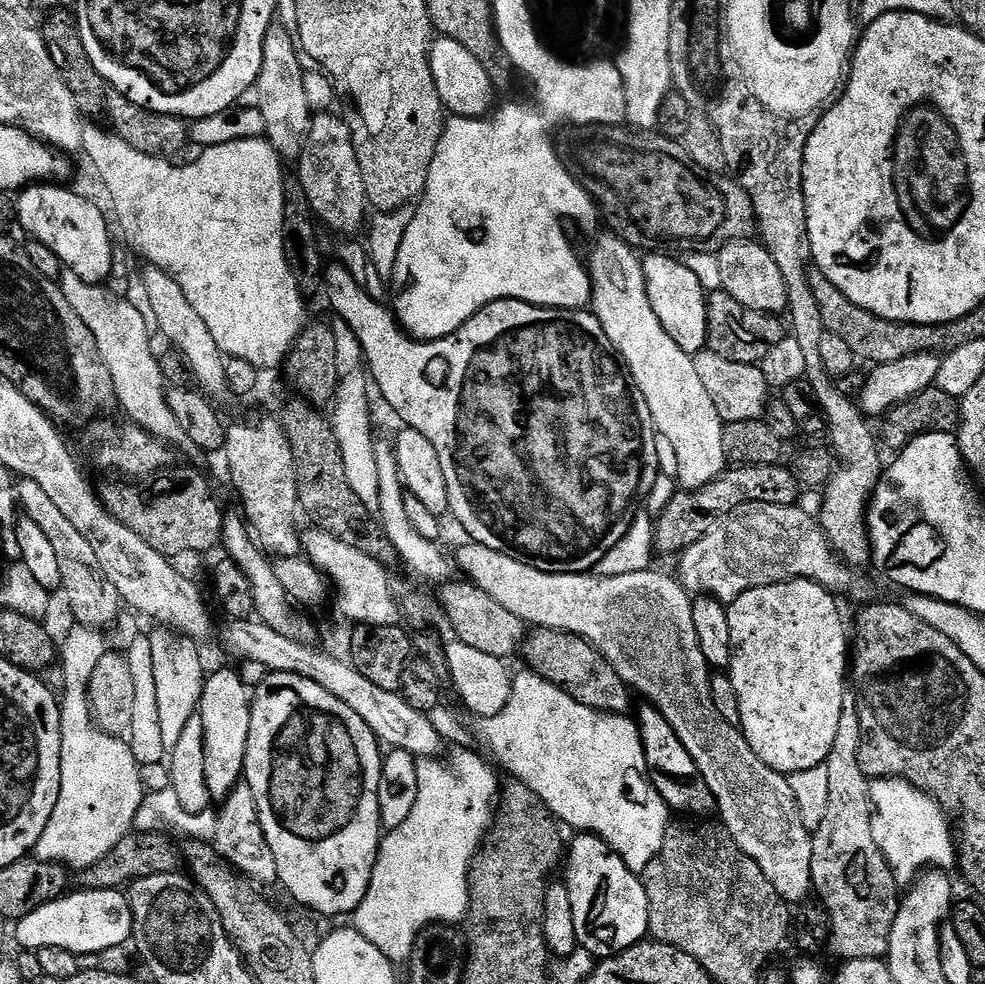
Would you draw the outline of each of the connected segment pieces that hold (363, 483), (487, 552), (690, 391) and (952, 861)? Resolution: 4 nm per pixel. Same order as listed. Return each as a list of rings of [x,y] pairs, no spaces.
[[[360,369],[356,372],[349,374],[340,379],[340,384],[336,388],[336,398],[332,403],[333,414],[330,414],[330,421],[333,426],[334,435],[338,439],[338,445],[342,452],[342,458],[344,458],[344,466],[346,466],[346,475],[350,487],[356,493],[356,496],[360,498],[360,502],[366,506],[368,511],[373,515],[379,515],[381,508],[381,496],[378,494],[378,467],[376,465],[375,437],[372,438],[370,432],[370,412],[368,410],[368,388],[370,392],[370,386],[368,383],[367,373]]]
[[[472,543],[468,546],[457,549],[454,554],[454,560],[457,564],[457,567],[459,569],[461,567],[466,572],[464,574],[469,578],[471,583],[477,584],[480,589],[485,590],[485,592],[490,594],[490,596],[494,598],[496,602],[499,602],[502,604],[502,606],[505,606],[506,610],[510,610],[512,614],[522,618],[527,625],[530,625],[534,628],[553,628],[559,632],[572,632],[574,635],[582,637],[582,639],[587,640],[589,644],[593,644],[596,649],[598,649],[598,651],[603,654],[605,658],[610,661],[610,663],[612,663],[614,670],[619,676],[621,676],[621,678],[624,680],[624,683],[628,685],[629,689],[635,690],[637,693],[640,691],[642,695],[649,696],[649,698],[652,699],[649,701],[651,701],[655,707],[659,708],[660,713],[663,714],[663,716],[665,716],[666,719],[668,719],[668,721],[674,726],[674,730],[678,734],[678,738],[682,742],[682,746],[686,746],[686,750],[690,750],[690,754],[694,758],[694,762],[698,766],[698,770],[702,774],[704,781],[706,781],[706,783],[712,788],[713,792],[717,793],[719,819],[722,821],[724,827],[728,829],[730,835],[735,838],[736,845],[739,846],[747,856],[754,858],[754,862],[758,862],[758,866],[762,870],[762,874],[766,874],[766,878],[770,878],[770,882],[774,886],[774,890],[782,899],[784,899],[785,902],[787,902],[789,905],[797,906],[804,904],[804,902],[807,901],[814,892],[812,886],[813,833],[802,819],[800,801],[796,800],[794,802],[790,802],[790,800],[782,800],[782,810],[780,810],[780,806],[776,808],[776,820],[782,820],[782,824],[780,824],[780,822],[776,822],[776,824],[764,824],[764,822],[760,822],[764,828],[754,828],[754,830],[762,830],[762,832],[738,832],[738,830],[742,830],[742,828],[734,826],[734,816],[742,820],[742,814],[740,814],[740,810],[736,812],[734,808],[732,808],[732,814],[730,814],[730,806],[732,806],[730,798],[732,798],[732,791],[726,792],[726,784],[722,782],[722,780],[724,780],[724,774],[728,774],[728,768],[742,768],[742,772],[760,772],[760,770],[762,770],[762,772],[764,772],[764,778],[768,778],[768,780],[764,780],[764,782],[770,782],[772,786],[774,786],[774,784],[776,784],[776,786],[782,786],[782,792],[780,792],[780,788],[778,788],[778,792],[776,792],[776,796],[780,796],[780,794],[782,794],[782,798],[790,798],[792,782],[787,775],[775,772],[773,768],[762,763],[759,758],[752,758],[754,754],[750,754],[750,746],[746,742],[743,732],[740,731],[739,727],[737,727],[735,723],[727,724],[727,722],[720,717],[720,712],[718,709],[716,709],[716,700],[714,697],[712,697],[712,680],[710,677],[708,677],[708,674],[710,674],[710,667],[706,658],[703,657],[702,649],[698,642],[698,634],[695,633],[694,614],[692,613],[692,603],[694,600],[690,593],[684,589],[684,586],[680,583],[679,579],[677,579],[675,575],[667,576],[667,574],[664,572],[656,572],[657,570],[635,572],[634,574],[622,574],[621,576],[601,576],[599,574],[578,572],[544,572],[538,570],[536,567],[530,566],[529,564],[525,563],[523,559],[512,555],[507,551],[504,551],[504,553],[496,550],[495,548],[496,547],[493,545]]]
[[[607,235],[593,246],[592,261],[586,264],[592,278],[591,311],[614,341],[623,363],[632,371],[638,390],[642,390],[646,398],[646,406],[650,406],[652,421],[663,439],[664,436],[668,439],[676,455],[674,476],[679,487],[684,490],[701,488],[723,476],[729,463],[722,446],[724,420],[714,407],[714,398],[706,394],[706,386],[702,386],[698,378],[692,356],[681,350],[678,342],[666,334],[662,322],[658,322],[658,314],[654,314],[654,306],[650,306],[650,298],[644,290],[641,257],[619,236]]]
[[[876,778],[870,787],[874,842],[878,842],[878,850],[882,850],[886,862],[892,867],[897,885],[911,885],[929,866],[940,870],[957,867],[958,848],[955,843],[952,845],[949,817],[934,797],[899,778]]]

